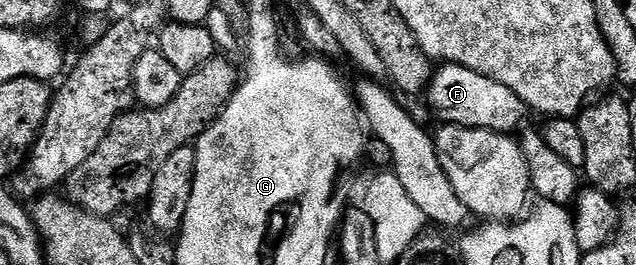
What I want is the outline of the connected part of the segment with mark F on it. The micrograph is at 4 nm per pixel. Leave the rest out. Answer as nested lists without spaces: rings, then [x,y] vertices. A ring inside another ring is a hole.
[[[454,62],[436,67],[433,79],[427,87],[428,94],[430,108],[442,118],[442,123],[450,126],[466,126],[490,130],[496,134],[512,135],[526,125],[525,101],[515,92],[511,92],[507,84],[499,84],[499,80],[491,80],[471,68],[463,68]]]

